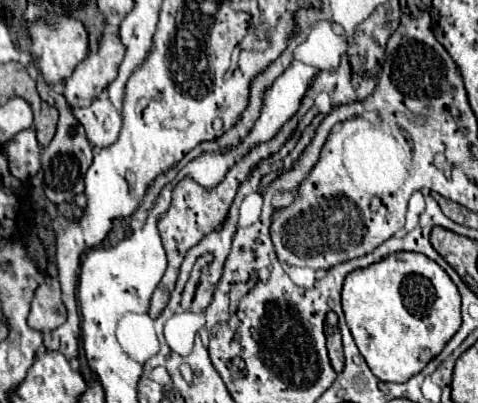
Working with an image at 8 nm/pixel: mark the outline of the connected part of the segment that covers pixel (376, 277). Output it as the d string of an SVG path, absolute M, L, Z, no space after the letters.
M399 251L365 269L351 271L345 277L341 299L361 355L373 375L387 383L405 383L417 375L461 327L457 285L423 253Z

